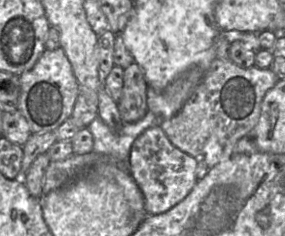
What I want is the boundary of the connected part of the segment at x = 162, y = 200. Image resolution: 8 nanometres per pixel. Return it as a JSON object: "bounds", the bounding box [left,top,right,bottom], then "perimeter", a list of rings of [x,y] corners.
{"bounds":[128,125,198,215],"perimeter":[[[160,125],[143,131],[134,141],[128,158],[128,171],[141,189],[148,215],[165,213],[182,201],[197,182],[198,161],[175,147]]]}

